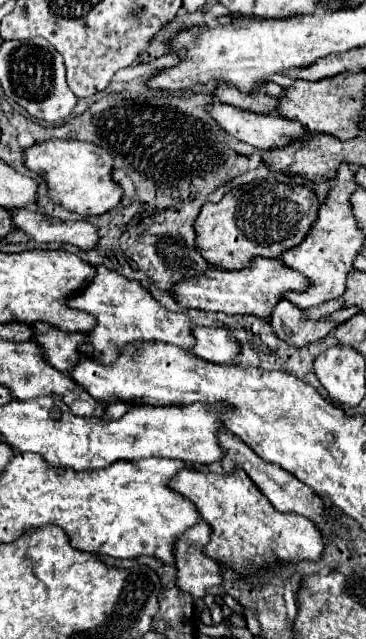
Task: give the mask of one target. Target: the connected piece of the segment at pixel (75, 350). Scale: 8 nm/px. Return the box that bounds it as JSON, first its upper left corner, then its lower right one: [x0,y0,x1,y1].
[35,322,87,372]

